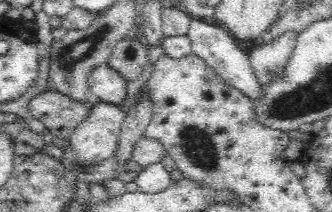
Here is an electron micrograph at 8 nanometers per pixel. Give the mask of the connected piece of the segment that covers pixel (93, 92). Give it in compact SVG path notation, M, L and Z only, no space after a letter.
M108 64L98 65L86 77L88 93L94 100L120 105L125 101L126 82Z

